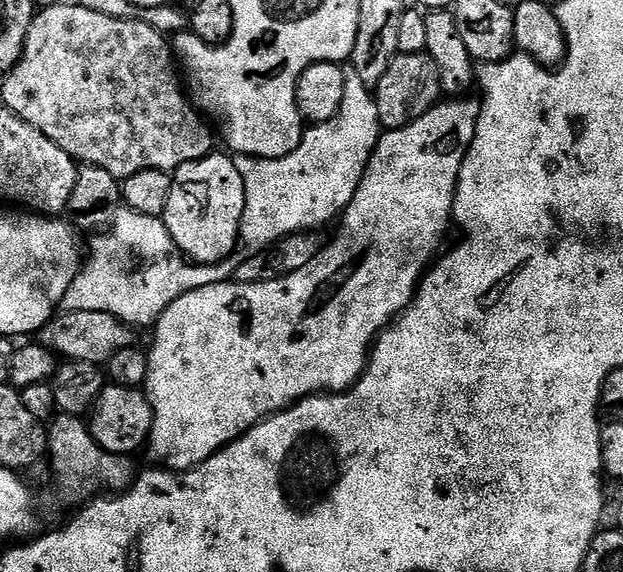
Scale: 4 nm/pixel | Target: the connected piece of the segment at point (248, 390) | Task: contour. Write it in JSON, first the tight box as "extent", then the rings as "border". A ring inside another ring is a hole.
{"extent":[146,99,480,471],"border":[[[443,99],[438,105],[433,106],[421,119],[409,123],[400,129],[386,130],[375,142],[375,150],[367,164],[365,175],[353,195],[353,199],[341,214],[343,226],[335,237],[335,242],[324,244],[313,263],[305,263],[301,271],[293,271],[293,275],[285,275],[281,279],[273,279],[269,283],[241,283],[234,279],[221,279],[216,285],[209,287],[197,287],[197,291],[189,291],[181,295],[169,308],[167,308],[153,326],[155,338],[151,341],[151,349],[147,354],[147,379],[146,388],[159,389],[159,401],[155,405],[155,418],[153,419],[153,431],[149,442],[149,450],[156,457],[156,462],[165,463],[166,468],[176,471],[184,469],[196,469],[205,459],[209,459],[217,451],[221,451],[227,445],[239,440],[247,432],[264,421],[272,413],[280,413],[288,409],[297,401],[303,401],[306,397],[326,395],[328,393],[344,393],[352,385],[359,382],[359,377],[367,367],[367,358],[374,345],[376,337],[388,328],[411,305],[415,297],[415,290],[419,288],[419,282],[429,266],[436,260],[437,254],[444,248],[443,240],[447,232],[453,229],[455,215],[455,192],[459,182],[459,172],[463,166],[465,155],[473,143],[473,135],[477,131],[477,119],[479,118],[480,102],[463,101],[467,99]]]}

